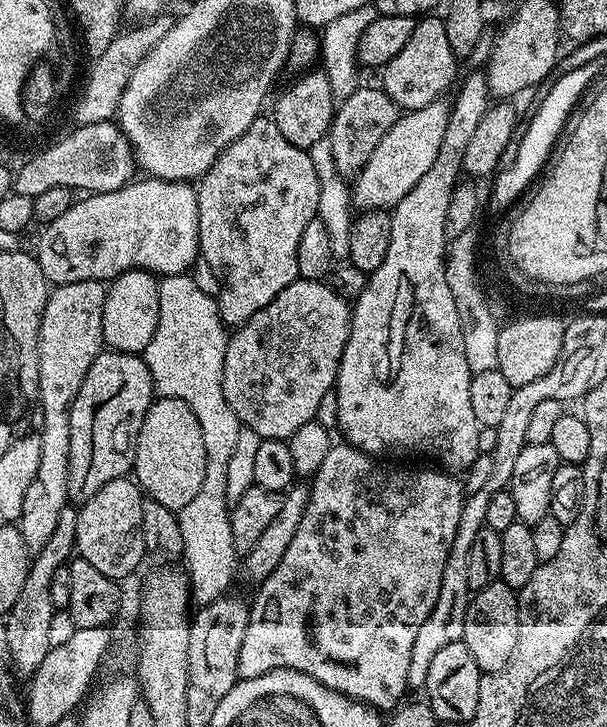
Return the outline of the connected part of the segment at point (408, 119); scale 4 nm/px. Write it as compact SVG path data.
M441 98L425 108L397 115L394 126L386 130L382 142L374 146L374 154L370 154L366 166L362 166L354 178L350 188L353 209L391 210L399 200L406 198L406 194L410 194L410 190L414 190L414 186L418 186L418 178L422 178L422 174L434 166L434 158L438 158L442 134L446 134L449 107L449 101Z

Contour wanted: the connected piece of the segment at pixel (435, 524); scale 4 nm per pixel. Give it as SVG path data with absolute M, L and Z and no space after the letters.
M347 442L333 443L330 454L326 454L326 458L322 461L322 466L318 466L316 475L311 477L309 487L308 504L305 506L305 512L301 516L301 522L298 523L298 528L294 530L294 538L290 541L290 546L286 546L286 554L282 554L282 562L278 562L278 566L274 570L274 574L270 574L270 578L266 578L263 584L255 589L256 597L250 600L248 610L248 625L246 626L246 638L242 638L242 650L238 650L238 677L241 680L249 680L250 678L258 678L262 674L266 674L272 670L279 668L293 668L299 672L305 672L310 678L314 678L322 686L326 686L332 692L343 692L349 700L359 700L377 710L392 710L397 707L405 699L404 691L409 691L407 682L407 674L410 667L410 656L413 653L414 638L417 637L418 630L426 618L429 618L430 612L434 609L434 604L438 599L438 592L441 589L442 572L446 567L447 556L450 554L451 543L454 542L455 530L458 529L458 518L462 518L462 506L466 499L464 485L459 479L455 480L455 475L449 474L444 470L432 468L420 468L417 472L411 472L408 468L388 468L384 469L383 463L377 462L373 457L366 455L365 452L360 452L352 447Z

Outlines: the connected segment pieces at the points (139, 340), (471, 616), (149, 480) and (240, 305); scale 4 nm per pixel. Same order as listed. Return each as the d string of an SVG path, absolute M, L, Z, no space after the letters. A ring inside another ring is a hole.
M130 269L107 285L102 310L102 334L105 345L111 351L143 353L150 338L154 338L154 330L158 330L159 289L157 277L142 269Z
M495 580L490 586L479 589L471 597L465 614L464 645L474 654L474 662L478 662L481 673L501 672L510 662L518 642L518 626L520 625L520 601L518 592Z
M169 396L153 399L152 405L146 410L140 433L136 439L136 457L132 467L134 479L145 497L166 506L174 513L179 513L180 509L186 506L186 502L191 502L194 494L198 494L206 472L206 452L202 446L202 432L198 422L184 402Z
M257 118L242 134L234 141L229 148L220 155L210 166L206 175L200 177L198 187L195 189L198 204L198 234L200 235L199 255L202 260L208 263L208 268L212 271L214 279L220 283L220 292L216 296L216 305L220 311L220 321L225 326L239 326L262 310L264 306L269 306L286 286L298 279L298 242L302 238L302 230L311 220L317 219L318 210L318 174L314 171L314 162L310 162L310 154L305 149L294 146L294 142L286 142L282 138L282 130L278 130L276 123L270 118Z

